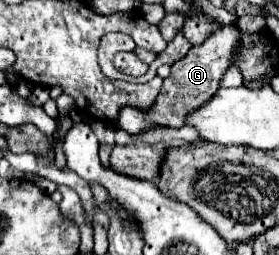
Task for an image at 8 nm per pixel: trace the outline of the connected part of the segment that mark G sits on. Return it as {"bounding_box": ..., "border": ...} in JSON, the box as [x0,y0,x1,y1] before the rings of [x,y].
{"bounding_box":[117,26,239,134],"border":[[[221,26],[219,30],[215,30],[209,40],[205,40],[199,46],[193,46],[181,62],[175,62],[171,66],[171,74],[163,80],[163,88],[161,88],[159,96],[155,98],[155,104],[147,112],[134,107],[124,107],[117,119],[117,127],[121,127],[125,132],[131,132],[131,134],[147,131],[150,129],[149,127],[155,125],[179,128],[183,124],[183,116],[187,112],[199,108],[217,92],[221,76],[231,66],[233,50],[239,44],[237,40],[239,40],[239,32],[233,26]]]}

